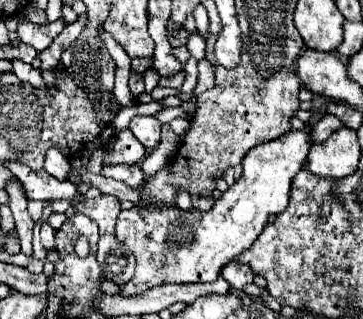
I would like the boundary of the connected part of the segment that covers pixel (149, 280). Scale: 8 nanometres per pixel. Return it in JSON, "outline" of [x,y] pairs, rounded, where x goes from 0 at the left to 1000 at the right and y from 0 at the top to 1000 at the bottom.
{"outline":[[[848,398],[700,461],[667,505],[667,555],[590,630],[579,661],[501,661],[490,649],[364,649],[358,661],[331,661],[320,749],[353,768],[375,806],[375,856],[336,893],[336,925],[386,925],[463,881],[595,881],[606,843],[683,781],[722,730],[738,674],[766,674],[788,655],[804,555],[837,524],[848,473]]]}

